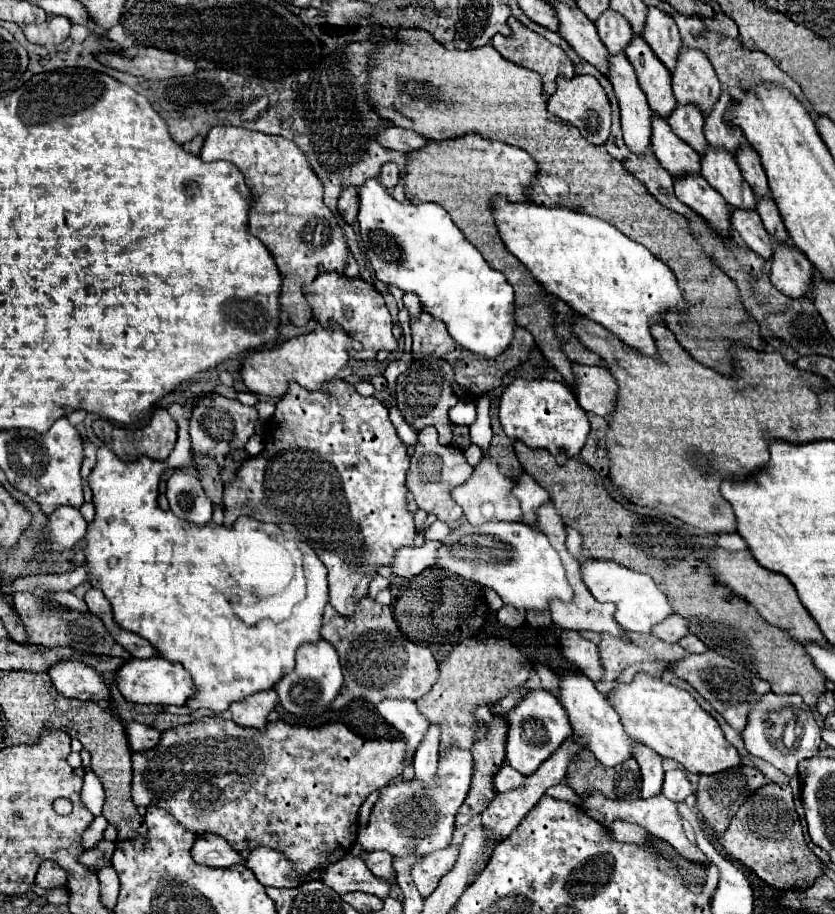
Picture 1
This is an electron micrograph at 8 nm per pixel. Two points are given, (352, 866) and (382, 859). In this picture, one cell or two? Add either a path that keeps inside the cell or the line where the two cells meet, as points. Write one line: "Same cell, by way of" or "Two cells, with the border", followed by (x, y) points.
Two cells, with the border (363, 859), (366, 867), (376, 877), (395, 878)

